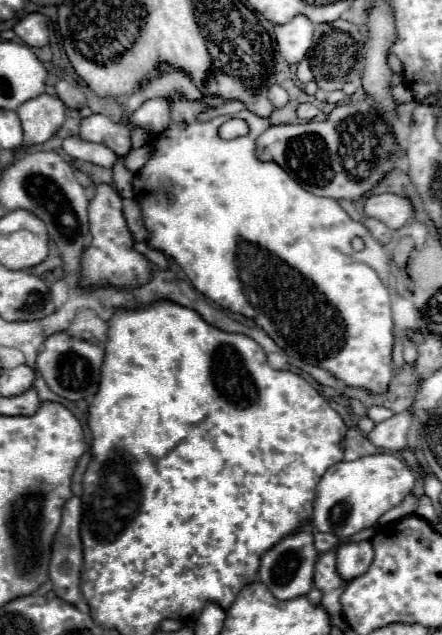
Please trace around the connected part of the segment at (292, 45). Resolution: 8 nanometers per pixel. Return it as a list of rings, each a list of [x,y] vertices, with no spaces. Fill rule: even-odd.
[[[295,16],[285,24],[277,24],[273,28],[273,38],[277,44],[277,54],[289,64],[297,64],[303,60],[305,52],[311,48],[313,22],[303,16]]]

